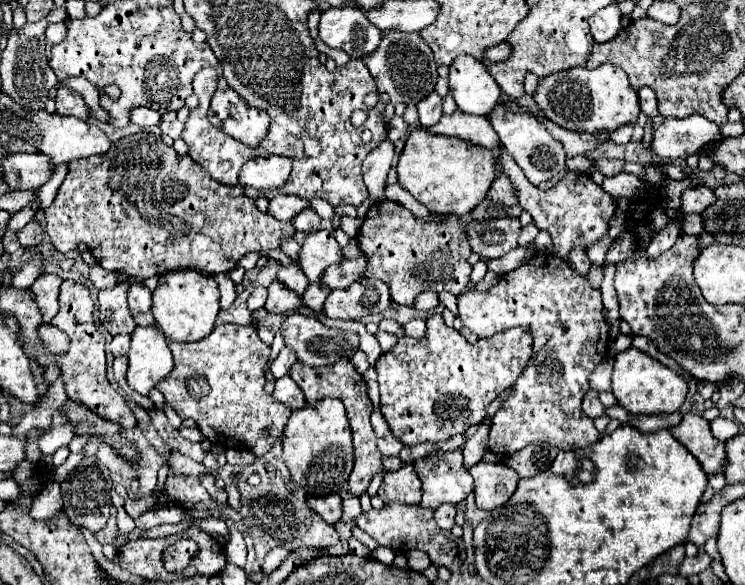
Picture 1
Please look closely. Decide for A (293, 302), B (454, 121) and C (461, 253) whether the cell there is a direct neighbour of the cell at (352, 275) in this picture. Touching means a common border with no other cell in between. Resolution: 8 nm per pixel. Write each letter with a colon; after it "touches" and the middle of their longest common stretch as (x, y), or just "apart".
A: apart
B: apart
C: touches (366, 263)

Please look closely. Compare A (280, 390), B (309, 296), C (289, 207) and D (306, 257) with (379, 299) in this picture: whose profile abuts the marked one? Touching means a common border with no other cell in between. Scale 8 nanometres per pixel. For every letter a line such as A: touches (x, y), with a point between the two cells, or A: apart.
A: apart
B: touches (325, 299)
C: apart
D: apart

